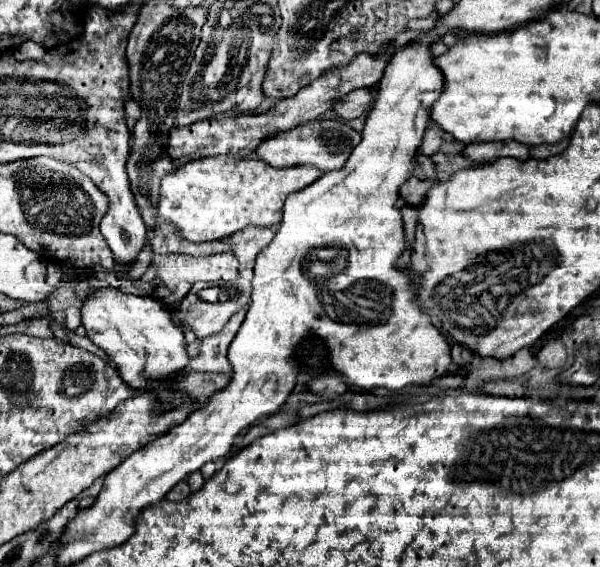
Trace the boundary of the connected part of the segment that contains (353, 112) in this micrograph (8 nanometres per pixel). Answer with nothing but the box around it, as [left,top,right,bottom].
[333,89,373,121]

